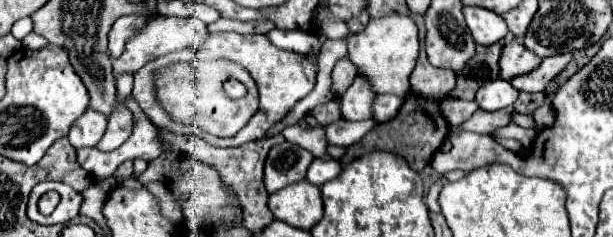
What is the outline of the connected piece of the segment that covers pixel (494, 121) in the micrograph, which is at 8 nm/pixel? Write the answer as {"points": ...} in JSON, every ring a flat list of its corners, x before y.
{"points":[[513,107,509,109,501,109,501,111,493,111,493,113,485,113,483,109,477,109,469,121,465,121,461,125,461,129,473,131,473,133,481,133,481,135,491,135,495,129,505,127,511,123,511,115,513,115]]}

